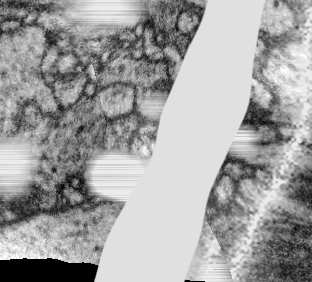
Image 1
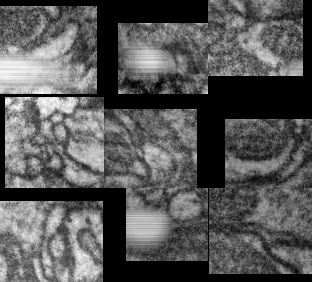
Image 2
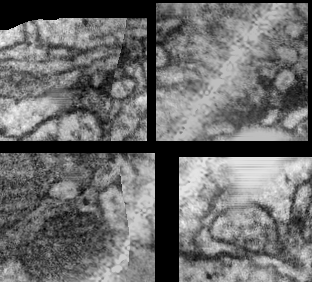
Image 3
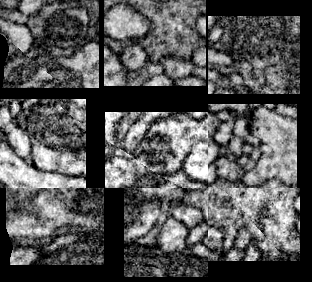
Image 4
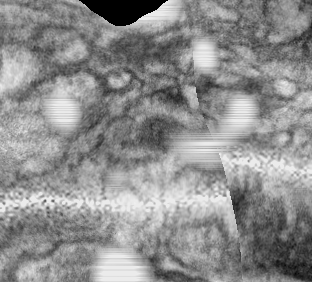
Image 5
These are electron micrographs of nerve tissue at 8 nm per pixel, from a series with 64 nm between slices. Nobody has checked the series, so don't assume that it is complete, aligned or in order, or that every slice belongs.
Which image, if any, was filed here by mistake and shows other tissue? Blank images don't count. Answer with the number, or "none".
none

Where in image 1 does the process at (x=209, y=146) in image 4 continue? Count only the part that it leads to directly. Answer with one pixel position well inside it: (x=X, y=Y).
(x=117, y=101)

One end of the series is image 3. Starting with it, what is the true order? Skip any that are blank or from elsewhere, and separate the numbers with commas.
3, 5, 2, 4, 1

